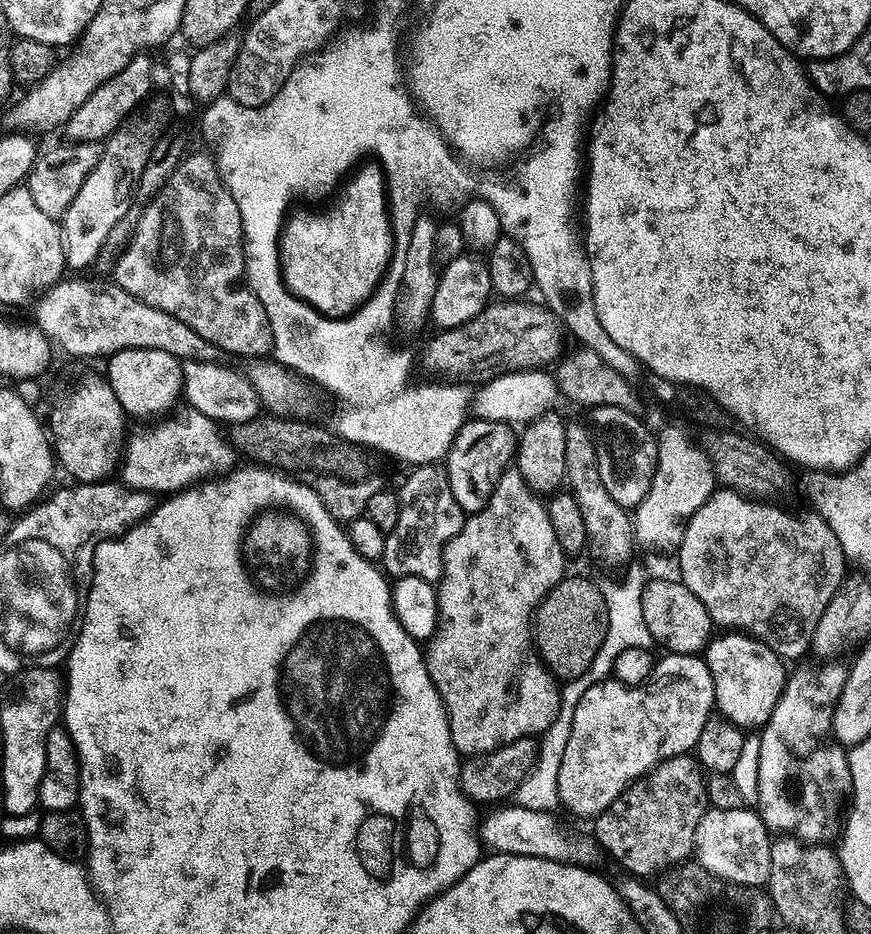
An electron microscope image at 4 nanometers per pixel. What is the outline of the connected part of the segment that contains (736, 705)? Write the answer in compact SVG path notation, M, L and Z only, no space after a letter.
M751 642L721 643L711 657L710 667L716 685L715 703L745 737L763 737L772 731L778 719L784 693L790 686L780 664L783 663L771 652Z

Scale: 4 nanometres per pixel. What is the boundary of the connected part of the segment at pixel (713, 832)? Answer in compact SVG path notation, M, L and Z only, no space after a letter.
M712 804L706 814L702 814L702 822L698 822L694 848L703 860L714 866L714 870L741 878L760 876L763 872L765 875L774 859L772 839L766 834L758 814L752 808Z

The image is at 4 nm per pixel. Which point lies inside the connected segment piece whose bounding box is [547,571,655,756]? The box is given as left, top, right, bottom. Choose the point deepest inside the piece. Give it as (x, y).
(627, 626)

